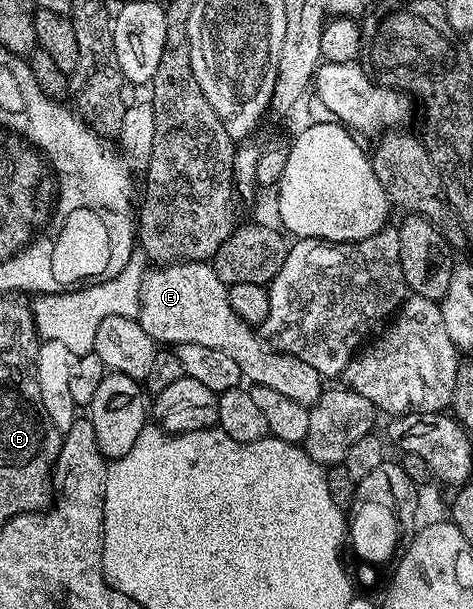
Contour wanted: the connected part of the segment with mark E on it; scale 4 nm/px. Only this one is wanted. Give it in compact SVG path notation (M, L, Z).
M175 260L150 269L154 270L148 271L142 282L137 283L139 308L136 321L147 339L171 342L175 347L180 344L204 344L204 348L216 348L216 352L224 352L224 356L240 368L247 383L270 388L303 408L314 405L323 392L323 379L300 360L267 348L256 334L254 339L250 331L253 329L230 311L226 299L227 287L214 275L213 265Z

